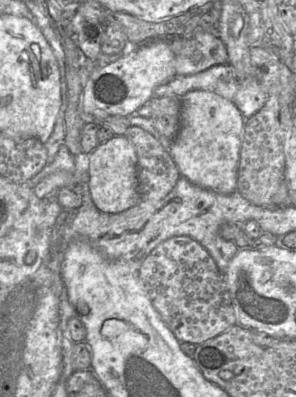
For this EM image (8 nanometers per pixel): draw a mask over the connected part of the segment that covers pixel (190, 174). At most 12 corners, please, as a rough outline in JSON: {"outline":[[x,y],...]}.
{"outline":[[210,91],[180,98],[180,175],[233,193],[245,118]]}

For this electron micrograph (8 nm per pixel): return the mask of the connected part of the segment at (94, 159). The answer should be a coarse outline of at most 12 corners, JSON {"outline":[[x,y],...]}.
{"outline":[[125,136],[89,153],[88,186],[103,213],[141,200]]}

